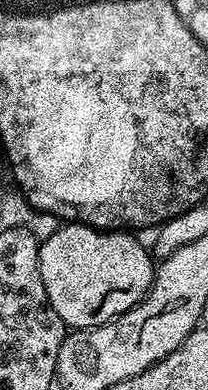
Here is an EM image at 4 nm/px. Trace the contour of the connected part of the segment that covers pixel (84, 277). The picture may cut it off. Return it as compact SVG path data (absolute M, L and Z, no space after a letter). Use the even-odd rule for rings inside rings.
M67 222L66 224L60 225L59 230L54 232L53 236L49 236L48 239L41 242L39 247L41 280L45 280L45 292L49 296L49 304L53 304L53 312L57 312L57 316L61 316L64 326L76 330L88 330L91 326L100 326L106 322L112 322L117 316L121 316L125 312L133 309L142 298L147 297L147 291L151 289L151 281L155 278L157 262L150 249L146 245L142 246L135 238L138 237L131 232L124 232L122 230L99 230L95 226L84 226L81 222Z

